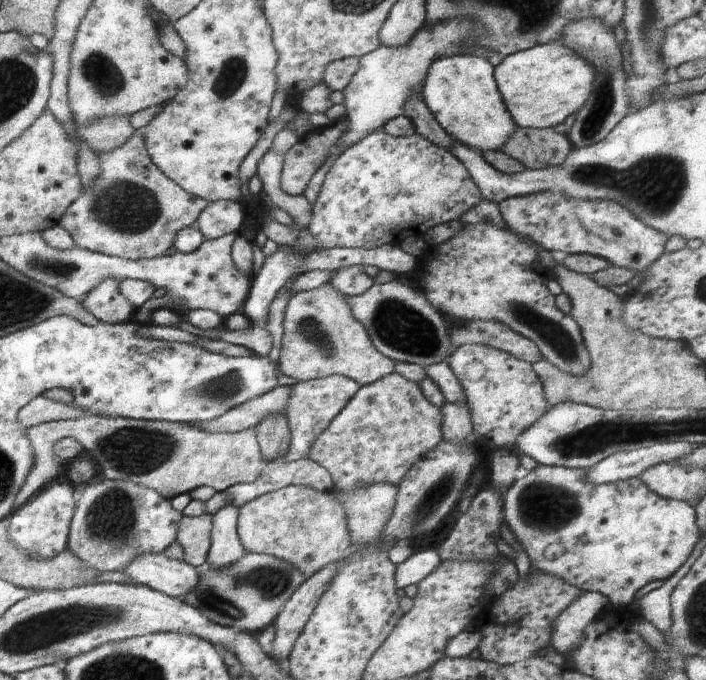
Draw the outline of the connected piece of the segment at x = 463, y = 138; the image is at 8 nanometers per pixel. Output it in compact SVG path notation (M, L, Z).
M454 55L436 59L427 70L421 96L435 119L454 141L478 152L500 151L518 128L502 100L493 66L482 57Z

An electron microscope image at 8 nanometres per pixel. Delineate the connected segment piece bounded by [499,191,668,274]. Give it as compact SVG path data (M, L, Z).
M548 191L504 199L499 212L510 231L530 239L540 250L598 255L612 266L637 274L660 258L668 240L614 201L566 199L563 194Z

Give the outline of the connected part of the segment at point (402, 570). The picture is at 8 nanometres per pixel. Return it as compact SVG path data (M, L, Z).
M434 549L412 553L408 559L396 565L396 588L404 589L410 584L418 584L428 573L434 572L441 561Z

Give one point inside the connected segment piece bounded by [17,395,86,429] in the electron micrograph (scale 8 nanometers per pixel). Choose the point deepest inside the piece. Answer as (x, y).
(39, 410)

